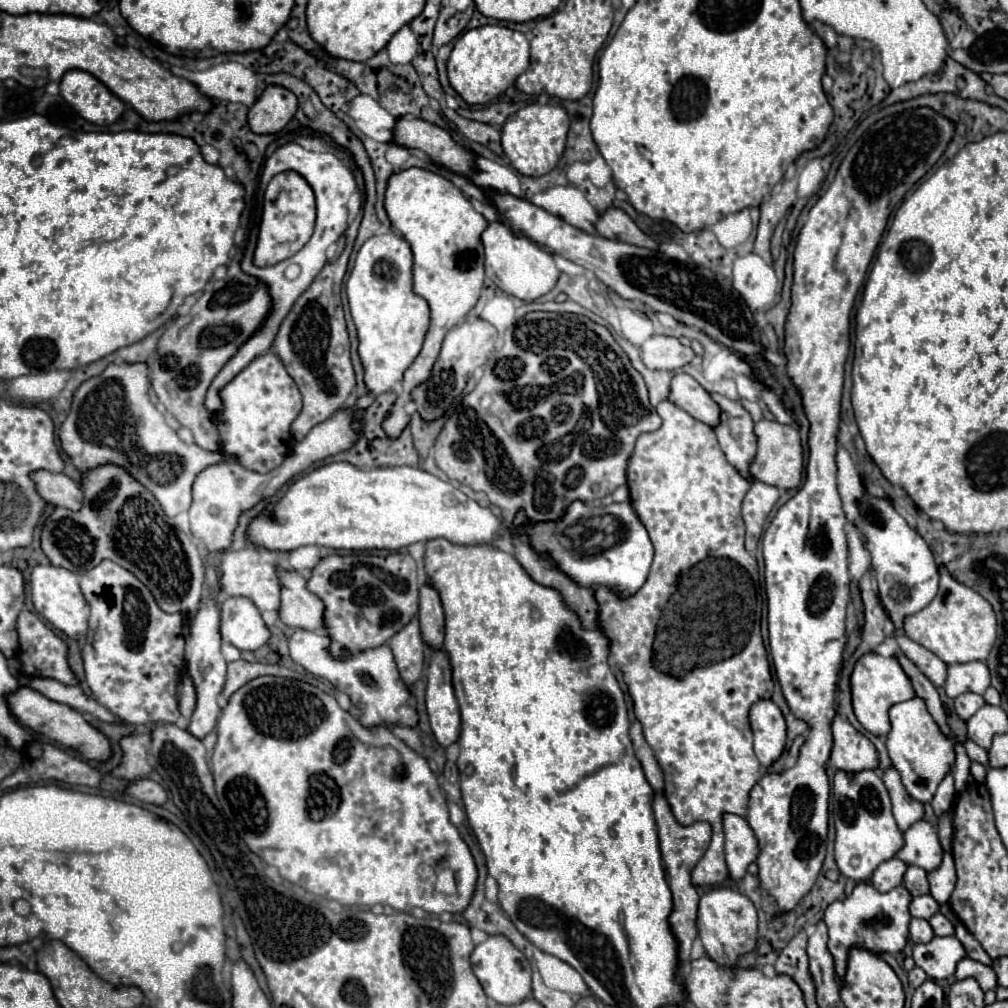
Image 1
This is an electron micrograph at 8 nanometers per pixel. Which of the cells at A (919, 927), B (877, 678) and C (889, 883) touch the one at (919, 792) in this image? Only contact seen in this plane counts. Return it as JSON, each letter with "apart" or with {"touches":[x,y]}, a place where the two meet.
{"A":"apart","B":{"touches":[891,707]},"C":"apart"}

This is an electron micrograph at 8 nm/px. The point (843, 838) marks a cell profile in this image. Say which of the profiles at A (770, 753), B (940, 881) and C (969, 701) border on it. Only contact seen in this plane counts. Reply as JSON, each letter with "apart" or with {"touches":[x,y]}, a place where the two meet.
{"A":"apart","B":"apart","C":"apart"}

